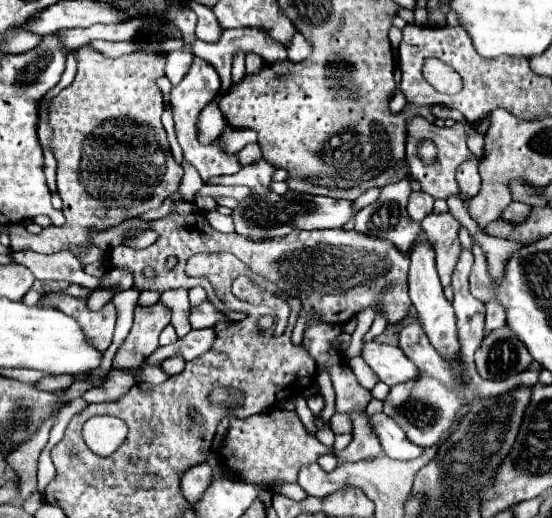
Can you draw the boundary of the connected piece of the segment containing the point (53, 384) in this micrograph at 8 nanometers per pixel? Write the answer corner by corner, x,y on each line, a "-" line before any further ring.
71,375
45,377
45,379
39,381
39,387
43,387
45,391
63,391
63,389
67,389
73,381
75,381
75,377
71,377

